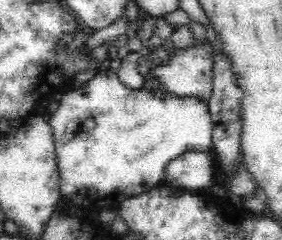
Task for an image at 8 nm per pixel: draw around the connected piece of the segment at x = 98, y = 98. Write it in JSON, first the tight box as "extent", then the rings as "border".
{"extent":[46,69,213,210],"border":[[[102,69],[89,82],[57,97],[59,108],[46,119],[52,128],[57,168],[61,177],[59,189],[66,203],[94,207],[97,210],[117,210],[128,198],[149,192],[164,180],[165,166],[185,152],[210,152],[213,141],[213,121],[208,102],[197,98],[176,98],[169,93],[143,88],[131,90],[113,71]]]}

